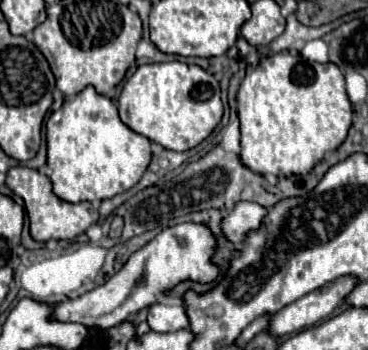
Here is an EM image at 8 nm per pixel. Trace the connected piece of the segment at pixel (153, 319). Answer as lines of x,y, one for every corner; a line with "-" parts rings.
153,304
149,308
147,322
153,332
177,332
177,330
189,326
189,316
183,306

